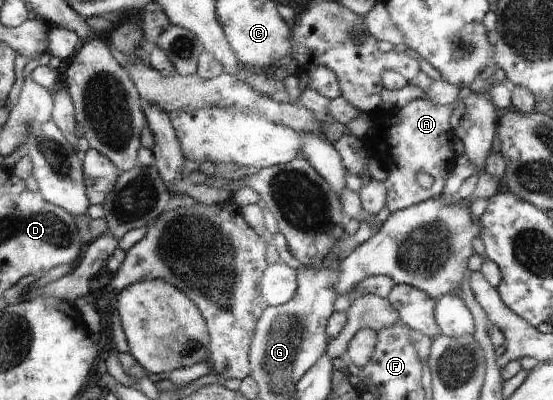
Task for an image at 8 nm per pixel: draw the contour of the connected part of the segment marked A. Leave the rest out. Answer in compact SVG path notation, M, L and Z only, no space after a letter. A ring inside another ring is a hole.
M468 87L462 88L458 94L458 100L454 104L440 105L434 104L430 99L418 97L410 100L404 108L398 110L387 110L392 114L392 122L388 126L388 140L390 140L390 152L394 152L394 168L389 170L388 177L384 181L386 185L386 206L388 210L398 212L402 208L419 205L420 202L430 198L439 197L442 186L446 184L448 170L452 166L452 144L450 140L450 114L452 114L460 102L466 100L466 96L472 94ZM419 172L432 176L430 188L424 188L416 180Z

